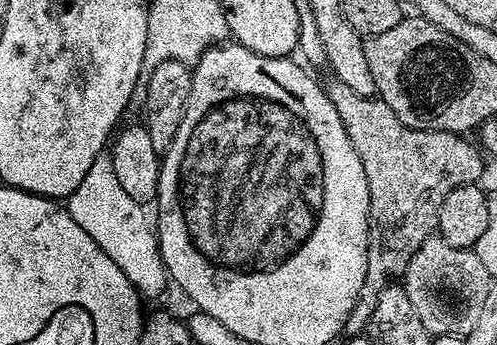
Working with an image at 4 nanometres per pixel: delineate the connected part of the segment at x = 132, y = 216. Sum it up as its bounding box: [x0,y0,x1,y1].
[67,153,171,299]

